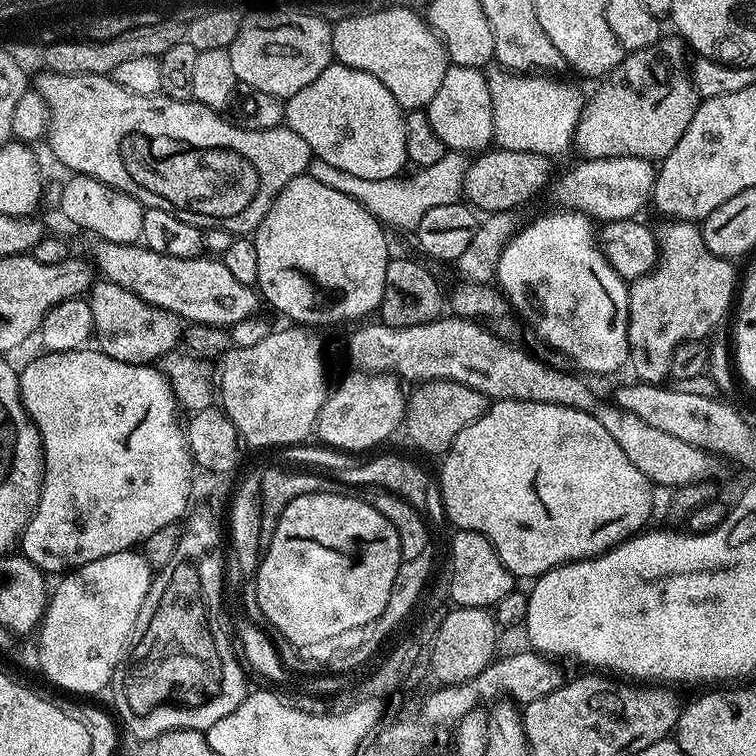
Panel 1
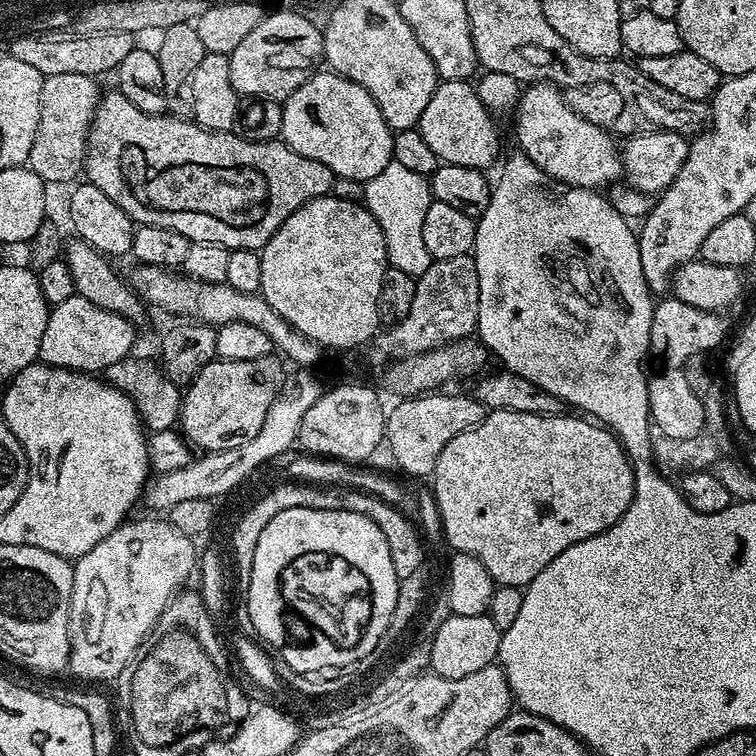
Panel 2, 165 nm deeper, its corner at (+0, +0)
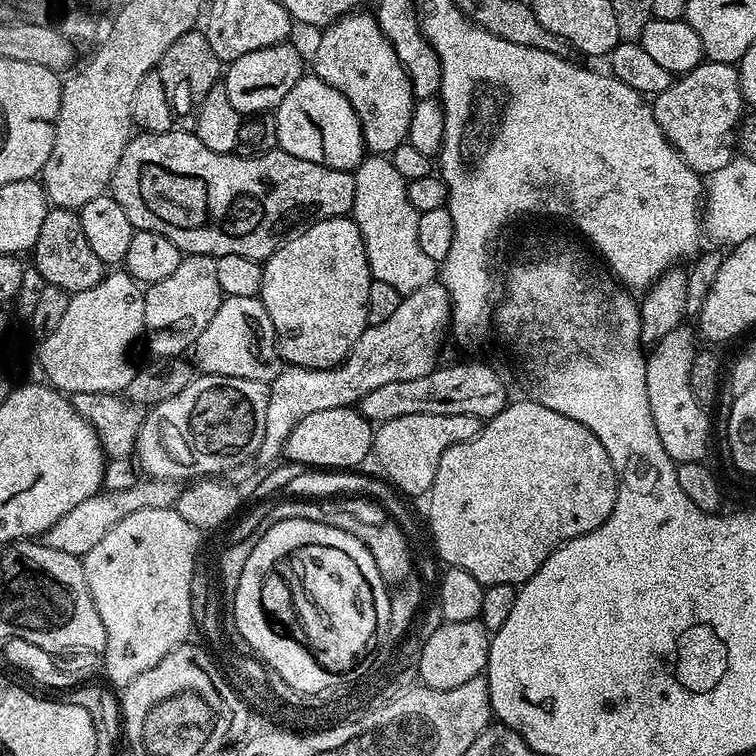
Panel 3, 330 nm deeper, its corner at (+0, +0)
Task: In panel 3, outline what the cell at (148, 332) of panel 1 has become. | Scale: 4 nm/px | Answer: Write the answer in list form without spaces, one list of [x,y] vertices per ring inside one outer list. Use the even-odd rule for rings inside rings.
[[[49,207],[38,234],[34,255],[34,266],[38,274],[42,274],[45,283],[61,287],[71,294],[90,290],[90,286],[106,275],[106,265],[98,258],[98,254],[94,254],[94,250],[90,250],[90,242],[86,242],[86,234],[82,234],[80,217],[70,208]]]

